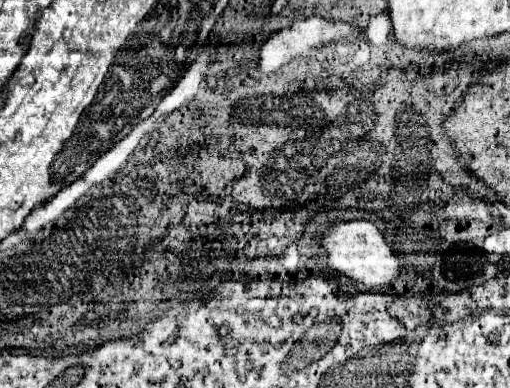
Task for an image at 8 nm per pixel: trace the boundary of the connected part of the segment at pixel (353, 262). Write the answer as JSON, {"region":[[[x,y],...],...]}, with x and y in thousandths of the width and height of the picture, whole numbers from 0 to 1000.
{"region":[[[676,570],[657,575],[637,606],[622,611],[622,621],[645,647],[645,683],[661,704],[684,714],[696,729],[720,740],[720,750],[771,750],[771,729],[786,709],[786,683],[771,657],[771,642],[755,626],[751,606],[724,570]]]}

